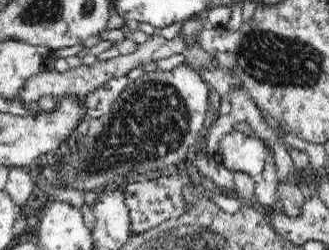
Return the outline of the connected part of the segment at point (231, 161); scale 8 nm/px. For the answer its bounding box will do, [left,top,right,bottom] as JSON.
[219,130,267,181]

